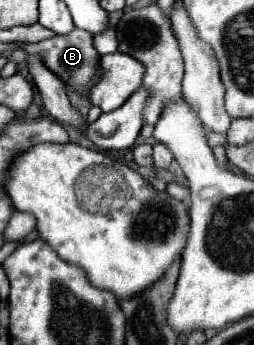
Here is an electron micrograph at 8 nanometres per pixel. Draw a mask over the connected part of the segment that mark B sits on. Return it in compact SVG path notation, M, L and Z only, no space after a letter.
M71 30L69 34L57 34L53 38L47 38L47 40L41 40L41 42L35 42L35 44L27 44L25 50L29 54L35 54L41 58L41 62L55 74L59 76L67 90L81 90L85 86L91 84L91 80L95 78L97 74L97 68L99 68L99 54L93 46L93 34L89 34L87 30Z

